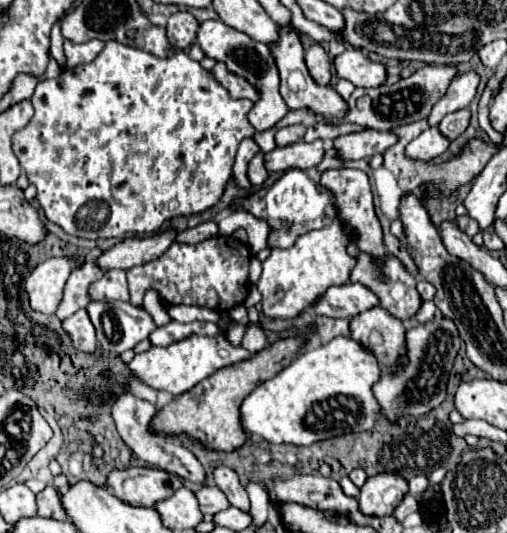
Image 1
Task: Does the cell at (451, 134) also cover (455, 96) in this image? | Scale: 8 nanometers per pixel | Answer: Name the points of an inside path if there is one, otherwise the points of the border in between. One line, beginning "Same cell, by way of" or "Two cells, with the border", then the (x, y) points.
Two cells, with the border (438, 127), (439, 123), (442, 121), (442, 118), (444, 118), (446, 114), (457, 112), (458, 110), (464, 108), (469, 108)

